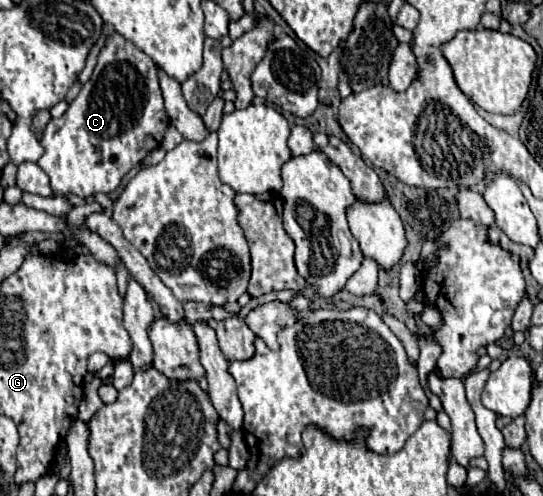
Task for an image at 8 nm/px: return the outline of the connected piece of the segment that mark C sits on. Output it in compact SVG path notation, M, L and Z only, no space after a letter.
M113 34L107 40L107 46L97 58L91 80L87 80L79 96L69 104L67 112L59 118L51 118L43 134L45 154L39 158L41 170L49 176L51 188L55 194L67 196L75 194L79 198L89 198L99 192L111 194L119 188L123 176L135 168L147 154L161 146L163 134L169 126L169 118L163 108L163 96L157 82L157 68L145 52L125 40L121 34Z

